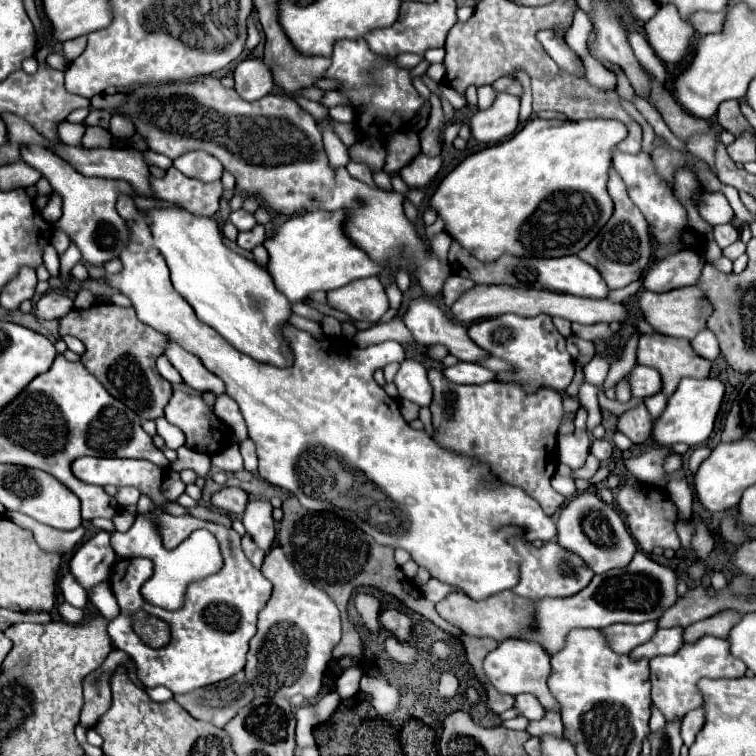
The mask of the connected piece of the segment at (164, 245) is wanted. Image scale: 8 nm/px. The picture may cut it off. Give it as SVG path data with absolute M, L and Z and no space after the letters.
M158 208L146 212L146 216L150 220L150 230L154 234L154 246L160 250L160 254L168 264L172 284L178 290L178 294L192 304L196 316L208 326L212 326L218 334L222 334L236 350L252 356L254 360L272 366L284 366L284 368L292 366L294 352L290 348L290 342L282 334L282 328L290 324L292 304L290 300L286 300L286 296L282 296L274 288L270 274L258 264L254 264L252 260L228 250L222 244L222 234L212 218L194 216L184 208Z

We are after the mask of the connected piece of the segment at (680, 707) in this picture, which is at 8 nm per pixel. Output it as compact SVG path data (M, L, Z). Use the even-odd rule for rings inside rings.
M716 636L700 638L696 644L684 644L674 656L660 656L650 660L652 702L664 714L666 722L682 720L686 712L702 708L704 698L696 686L700 678L740 678L746 672L746 664L728 652L728 642Z

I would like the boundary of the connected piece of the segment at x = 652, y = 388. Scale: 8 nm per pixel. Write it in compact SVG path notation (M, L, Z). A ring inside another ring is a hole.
M648 366L632 368L632 372L628 374L628 384L630 384L634 398L652 396L652 394L660 392L660 386L662 386L658 372L654 368L648 368Z

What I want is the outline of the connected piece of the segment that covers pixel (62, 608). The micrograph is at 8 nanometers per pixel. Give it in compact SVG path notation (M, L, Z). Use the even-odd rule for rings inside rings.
M64 602L58 607L59 613L63 618L70 623L81 622L85 618L85 611L82 609L74 608L67 602Z

